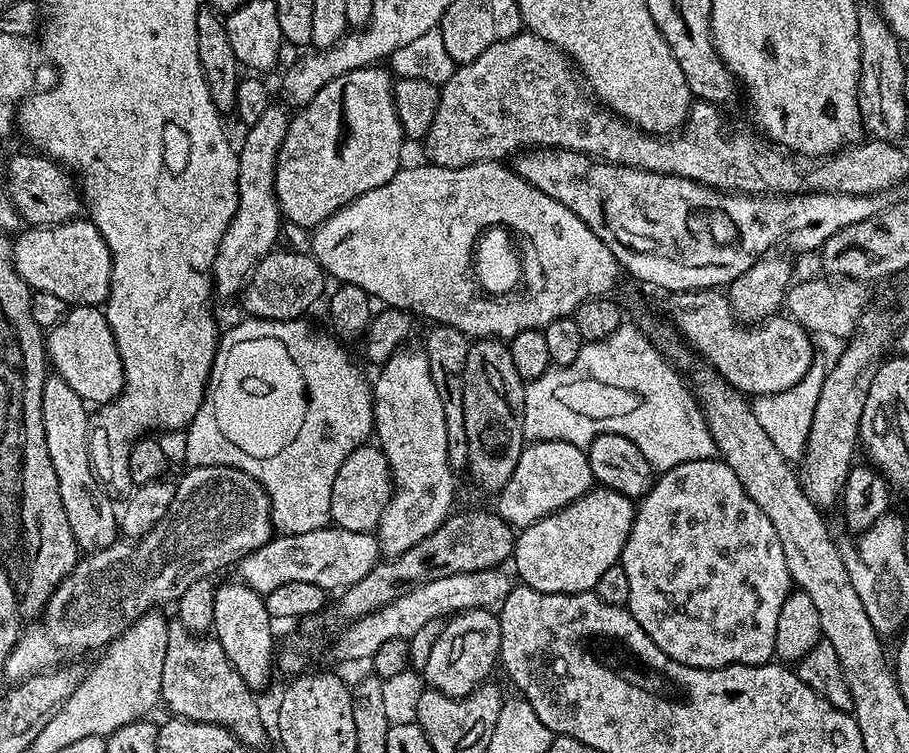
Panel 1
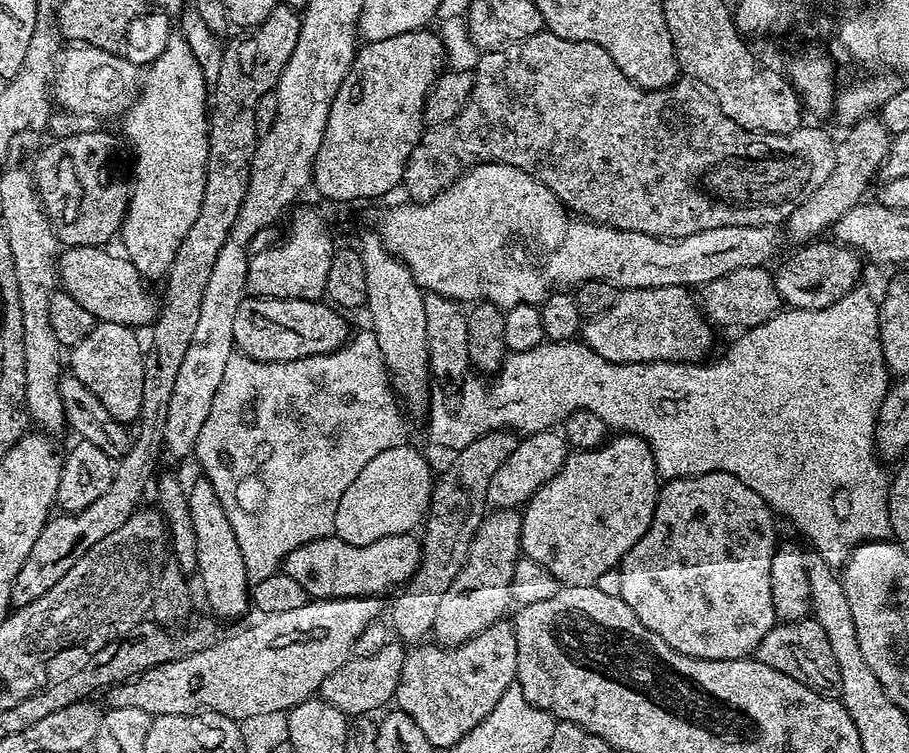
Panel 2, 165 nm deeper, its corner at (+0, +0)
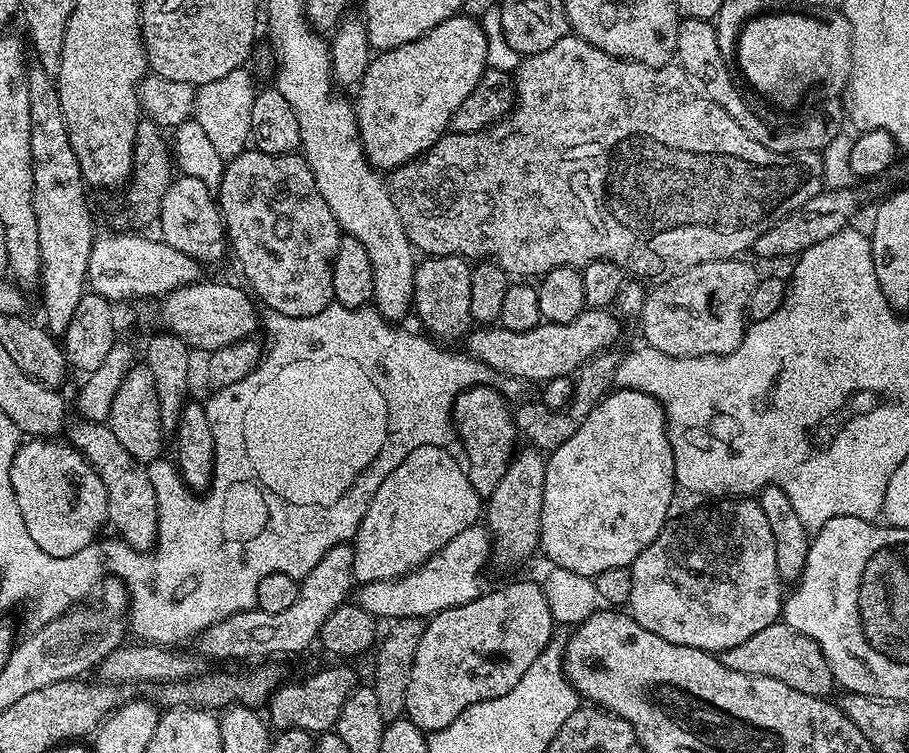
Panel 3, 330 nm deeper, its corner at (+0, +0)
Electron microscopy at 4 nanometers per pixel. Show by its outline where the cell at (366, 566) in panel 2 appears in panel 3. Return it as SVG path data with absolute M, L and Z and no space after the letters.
M480 522L471 524L462 530L462 534L458 534L458 538L450 538L442 550L435 552L425 564L412 572L396 580L379 580L359 585L358 603L371 616L389 616L392 622L405 620L408 616L431 618L447 608L462 606L482 595L485 587L484 567L490 564L493 547L492 533L487 527Z

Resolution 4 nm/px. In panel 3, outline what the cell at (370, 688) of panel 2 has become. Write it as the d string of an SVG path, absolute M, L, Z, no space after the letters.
M330 666L306 680L277 687L269 697L268 713L271 725L278 730L305 729L313 734L331 731L341 716L342 706L349 694L358 686L355 672L348 666Z

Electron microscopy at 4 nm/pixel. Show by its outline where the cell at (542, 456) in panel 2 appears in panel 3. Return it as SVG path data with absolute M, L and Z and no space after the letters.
M480 384L476 388L468 388L458 398L452 407L454 432L458 444L464 447L463 459L466 461L466 471L470 478L470 486L482 498L494 494L494 486L502 482L502 474L506 474L512 462L512 432L514 433L514 416L504 409L504 400L495 392L495 387Z

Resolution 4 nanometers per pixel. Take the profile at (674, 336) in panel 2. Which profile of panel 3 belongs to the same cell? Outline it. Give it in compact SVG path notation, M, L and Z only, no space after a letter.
M585 307L584 312L574 318L574 322L542 322L534 330L525 332L506 330L499 326L480 326L467 337L466 348L493 373L505 372L520 380L547 382L559 376L572 376L591 356L609 351L615 345L612 343L620 336L620 324L615 318L611 311Z

